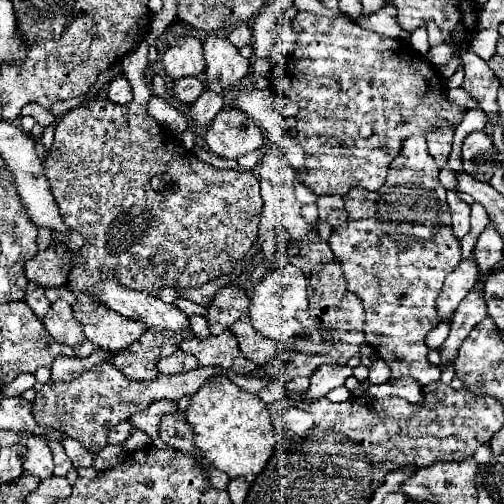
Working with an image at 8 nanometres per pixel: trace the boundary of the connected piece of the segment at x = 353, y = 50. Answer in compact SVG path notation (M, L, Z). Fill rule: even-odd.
M300 11L292 19L292 25L298 33L296 51L272 69L270 89L290 97L300 109L290 135L306 153L304 169L308 173L300 175L298 181L318 197L344 195L352 187L364 187L368 191L380 189L388 165L398 155L400 145L408 135L430 133L440 117L454 125L462 121L466 111L446 99L444 83L434 65L418 59L406 43L362 29L348 15L316 17L308 11Z

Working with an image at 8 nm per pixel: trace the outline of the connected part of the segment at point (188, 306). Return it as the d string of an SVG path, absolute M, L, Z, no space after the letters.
M182 297L176 301L176 307L178 307L180 311L184 311L188 317L192 317L192 315L202 315L202 317L206 317L206 315L208 315L208 309L206 309L206 307L194 305L192 301L186 301L186 299L182 299Z

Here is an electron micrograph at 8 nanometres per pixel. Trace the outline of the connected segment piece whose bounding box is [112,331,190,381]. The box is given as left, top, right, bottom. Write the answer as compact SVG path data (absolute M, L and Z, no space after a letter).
M146 331L136 343L132 343L128 349L118 351L112 357L112 365L130 381L148 381L158 377L156 363L162 357L168 357L180 349L180 343L184 337L188 337L190 331L160 331L152 333Z

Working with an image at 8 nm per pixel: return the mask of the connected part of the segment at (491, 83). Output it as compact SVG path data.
M470 47L460 51L460 59L464 65L464 91L478 101L478 109L488 113L486 119L488 123L498 123L498 103L496 103L496 95L498 95L498 87L500 81L496 79L496 75L492 73L492 69L488 67L488 63L484 59L480 59Z

